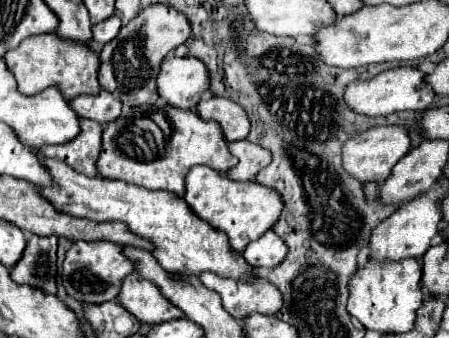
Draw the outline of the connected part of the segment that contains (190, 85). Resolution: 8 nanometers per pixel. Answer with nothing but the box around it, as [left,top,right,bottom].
[156,58,208,110]

